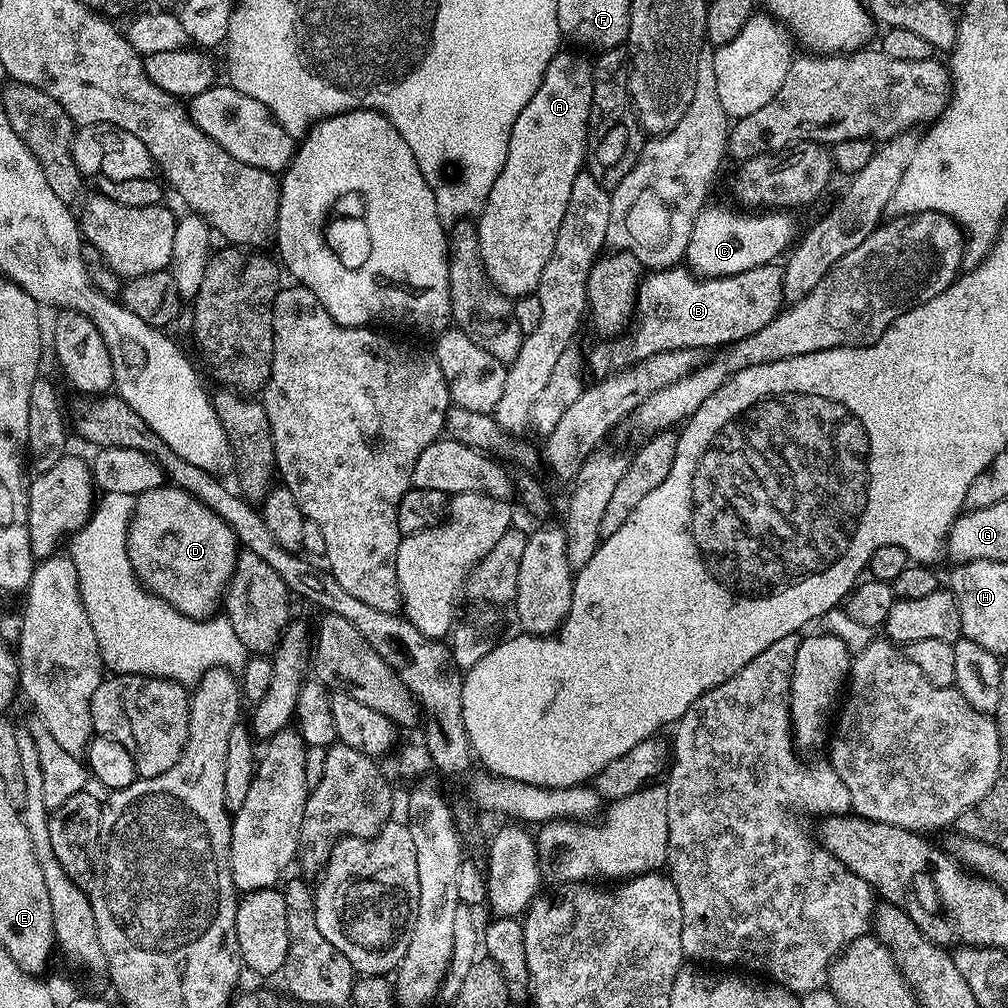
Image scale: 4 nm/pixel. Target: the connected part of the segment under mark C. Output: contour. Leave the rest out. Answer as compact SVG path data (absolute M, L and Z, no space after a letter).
M705 206L690 234L687 267L707 278L742 274L763 264L779 261L797 243L796 224L784 210L760 210L757 213L757 216L751 216L748 212L735 212L732 208Z

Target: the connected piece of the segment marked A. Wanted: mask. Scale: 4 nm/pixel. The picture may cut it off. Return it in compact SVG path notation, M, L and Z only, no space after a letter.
M561 50L550 66L546 66L546 74L534 98L526 102L522 114L518 114L514 122L514 130L510 130L510 146L502 174L498 174L494 186L490 186L490 194L475 221L486 274L493 286L506 297L533 295L542 278L542 270L546 270L546 262L550 262L550 254L554 254L554 242L558 238L562 218L566 218L566 206L570 206L574 178L582 174L586 164L588 115L593 94L592 64L572 52Z

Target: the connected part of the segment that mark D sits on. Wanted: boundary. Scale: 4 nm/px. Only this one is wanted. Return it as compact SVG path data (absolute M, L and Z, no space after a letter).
M161 486L136 496L132 521L128 523L128 557L136 579L186 618L208 618L221 603L236 565L238 541L234 530L214 510L179 486Z

